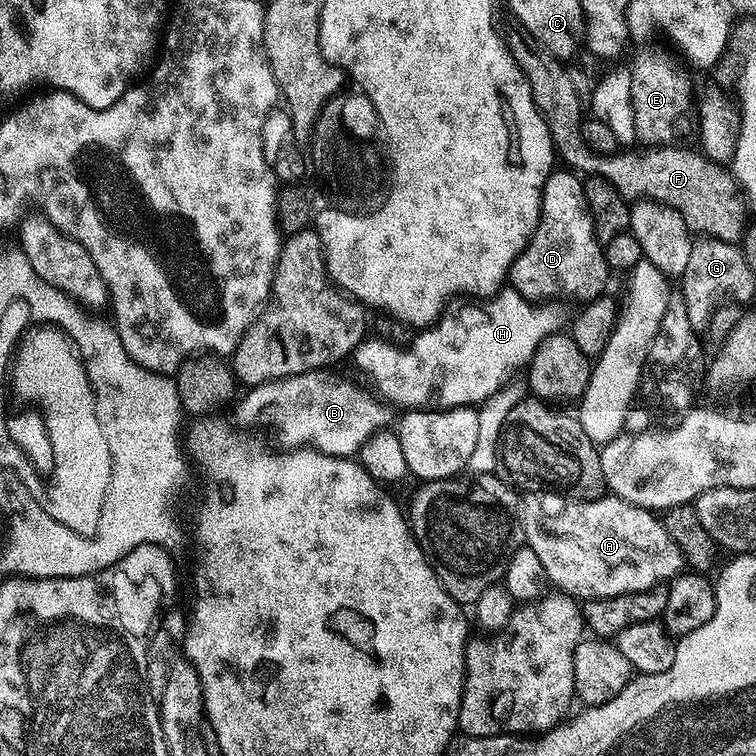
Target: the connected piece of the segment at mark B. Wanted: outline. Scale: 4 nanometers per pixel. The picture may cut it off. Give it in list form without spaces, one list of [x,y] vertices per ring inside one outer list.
[[[320,370],[303,372],[248,388],[245,396],[235,401],[235,427],[269,428],[280,450],[313,448],[327,456],[355,457],[362,442],[389,423],[389,409],[371,391],[363,392],[356,384],[324,375],[328,374]]]

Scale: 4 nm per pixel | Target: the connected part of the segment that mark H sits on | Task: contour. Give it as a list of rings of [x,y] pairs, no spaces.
[[[505,286],[487,298],[453,298],[433,323],[415,333],[416,337],[405,348],[388,340],[366,338],[356,348],[354,361],[361,374],[368,376],[373,384],[375,395],[389,405],[401,404],[404,410],[420,410],[433,396],[440,408],[479,406],[527,369],[534,350],[538,350],[547,336],[565,327],[566,316],[564,320],[564,312],[556,304],[559,303],[533,302],[511,286]]]

